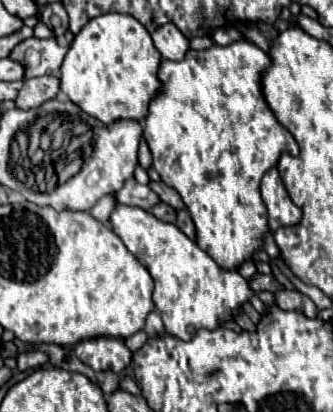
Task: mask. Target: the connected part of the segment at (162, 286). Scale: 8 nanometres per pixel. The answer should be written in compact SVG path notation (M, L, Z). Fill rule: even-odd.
M115 205L109 215L109 223L113 233L151 273L155 281L155 307L173 337L189 341L199 329L217 329L221 321L233 319L233 313L255 295L237 271L221 269L177 225L159 221L145 209Z

